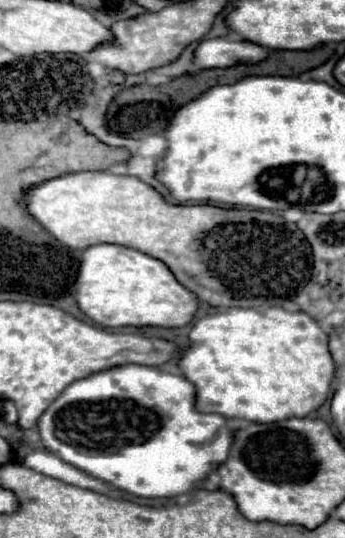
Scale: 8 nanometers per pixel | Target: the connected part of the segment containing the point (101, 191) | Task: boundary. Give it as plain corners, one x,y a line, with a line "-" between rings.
78,171
78,173
60,175
56,179
48,179
48,181
36,185
36,187
28,187
28,191
22,195
22,203
26,207
26,213
32,219
36,219
64,247
68,247
68,249
86,249
86,247
98,245
98,243
116,243
116,245
138,249
138,251
142,251
146,255
166,263
166,267
174,273
174,277
176,277
176,281
180,285
184,285
188,291
192,291
198,297
198,301
204,301
204,303
208,303
212,307
220,307
220,309
224,309
224,307
276,307
284,299
294,299
296,293
300,293
300,289
310,279
312,255
308,251
304,251
304,249
310,249
310,243
306,241
304,233
294,223
288,223
280,215
274,215
270,211
222,209
222,207
214,207
214,205
170,205
170,203
166,203
162,199
162,195
156,189
152,189
150,185
140,181
138,177
132,177
132,175
112,175
112,173
104,173
104,171

